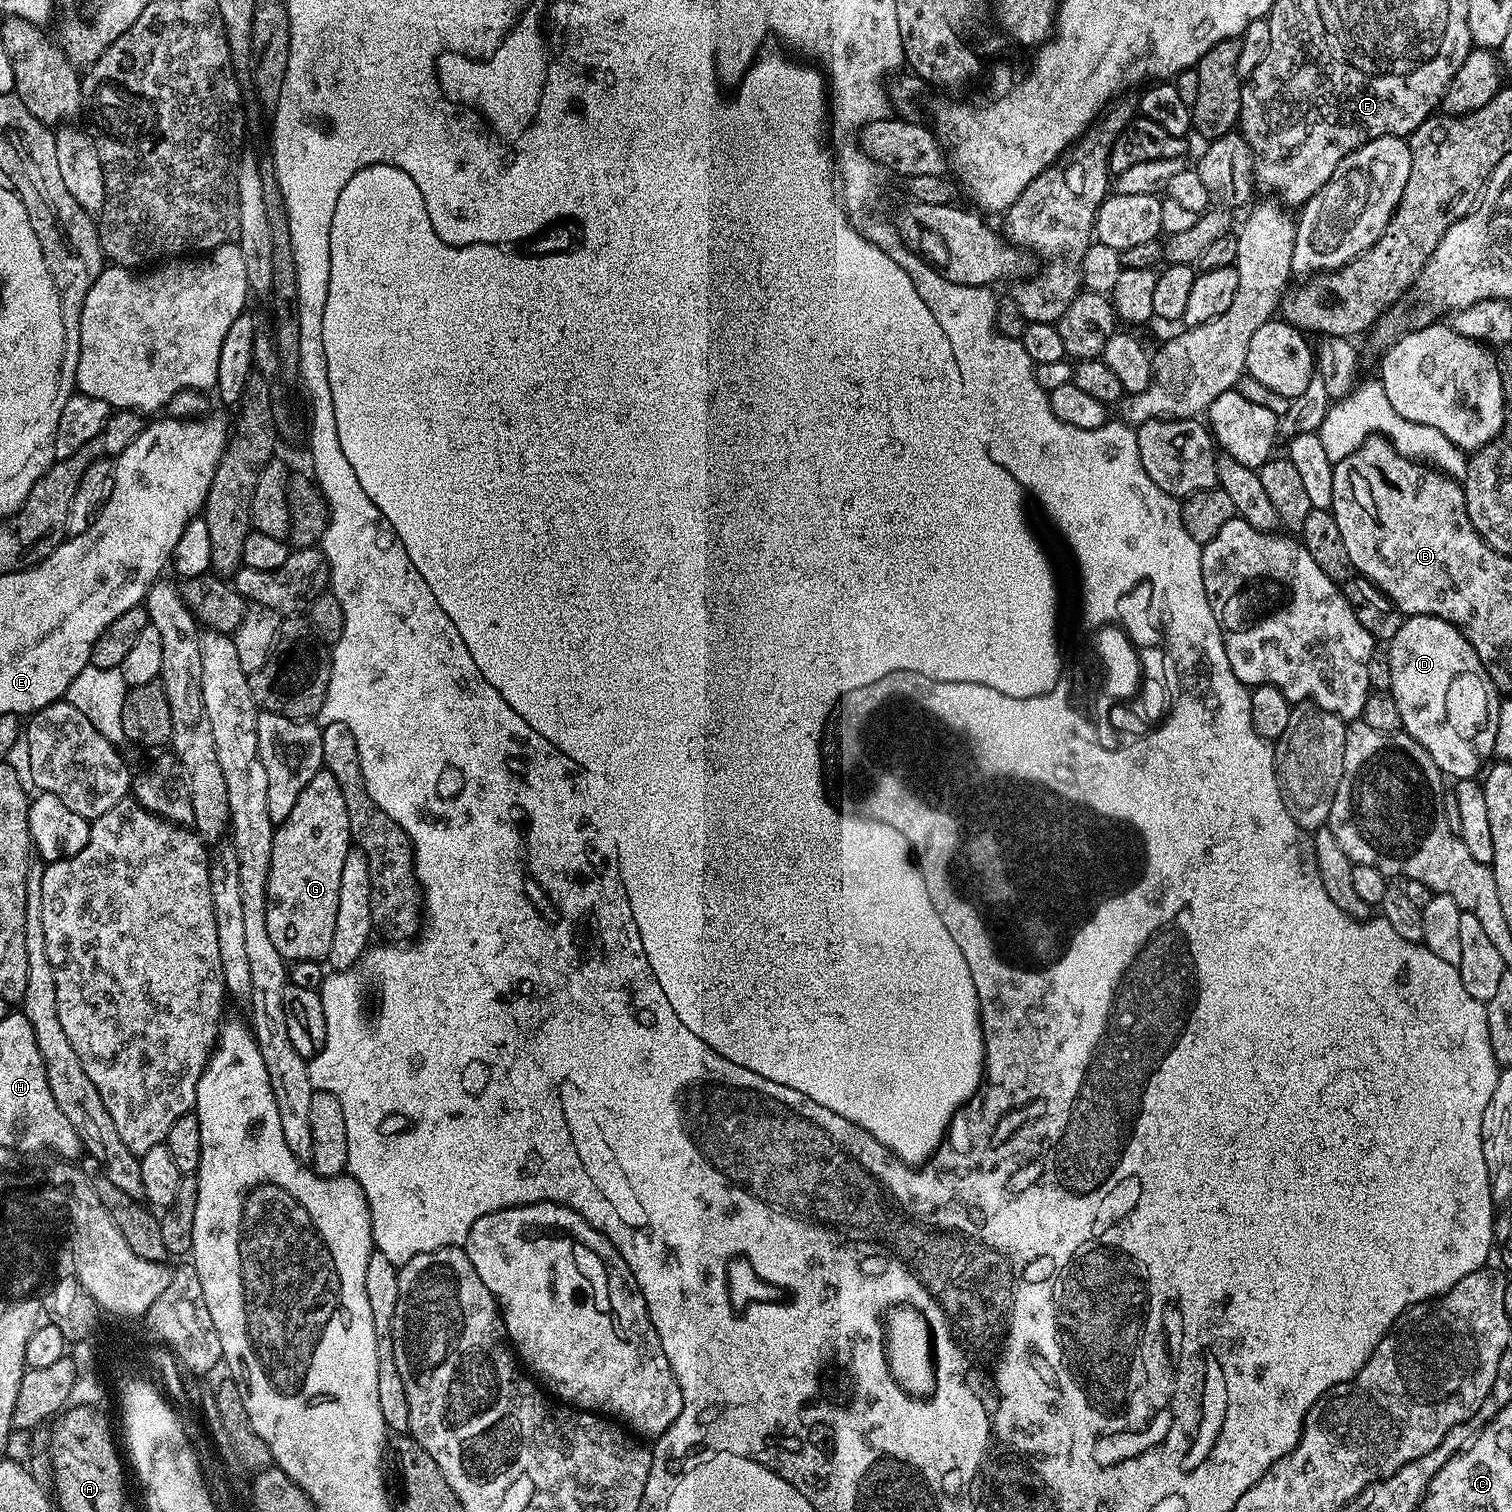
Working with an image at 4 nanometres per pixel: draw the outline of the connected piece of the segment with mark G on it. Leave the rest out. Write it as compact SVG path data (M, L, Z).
M321 770L306 782L306 790L298 794L298 802L294 802L294 810L286 814L286 818L278 825L275 825L272 833L272 849L270 850L270 874L268 875L268 897L266 898L266 931L277 948L278 954L284 956L285 961L295 962L298 960L319 960L323 961L330 950L330 941L334 939L334 918L338 914L338 886L342 883L342 865L346 863L346 854L353 847L354 841L350 830L350 814L346 814L346 798L342 798L342 790L338 790L338 782L334 774L327 770Z

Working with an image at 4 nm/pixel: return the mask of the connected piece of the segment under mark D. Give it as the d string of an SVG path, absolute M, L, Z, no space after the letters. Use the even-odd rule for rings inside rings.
M1409 616L1405 619L1403 626L1398 630L1398 634L1394 634L1394 638L1387 645L1386 655L1390 662L1390 678L1392 679L1391 696L1398 706L1398 714L1400 715L1400 727L1408 735L1414 738L1414 742L1418 742L1418 746L1422 746L1422 750L1426 750L1426 754L1430 754L1430 758L1434 758L1434 762L1438 765L1441 773L1445 777L1452 776L1453 781L1470 780L1477 775L1476 771L1480 768L1480 763L1487 756L1491 757L1495 753L1494 738L1498 734L1498 710L1502 699L1501 693L1498 691L1496 683L1493 682L1486 669L1484 663L1478 658L1478 654L1474 650L1474 646L1470 646L1470 642L1458 631L1453 624L1446 622L1437 616Z

